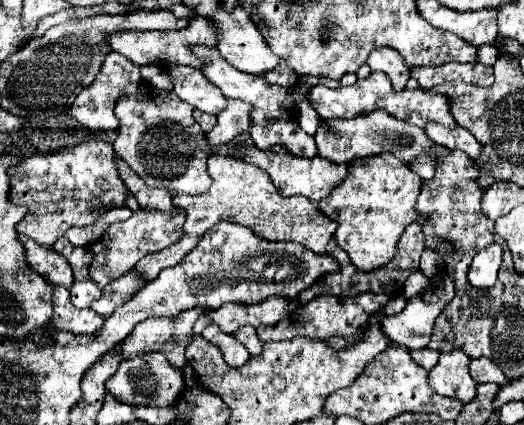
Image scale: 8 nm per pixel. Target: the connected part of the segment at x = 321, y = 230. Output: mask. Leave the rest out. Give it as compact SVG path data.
M211 154L207 160L207 172L211 176L211 188L205 194L199 194L199 196L175 194L173 196L173 206L187 214L187 222L183 226L185 234L177 244L171 244L169 248L165 248L161 252L149 254L135 264L133 270L137 274L141 274L143 282L153 282L163 268L175 266L185 254L189 254L193 250L193 246L199 242L199 238L203 236L205 230L209 230L213 224L223 222L223 220L243 224L243 226L251 228L253 232L257 232L265 240L299 242L317 254L327 252L327 244L331 242L331 238L337 230L337 222L327 218L325 214L321 214L319 208L309 198L279 196L273 182L261 168L245 164L235 156Z

